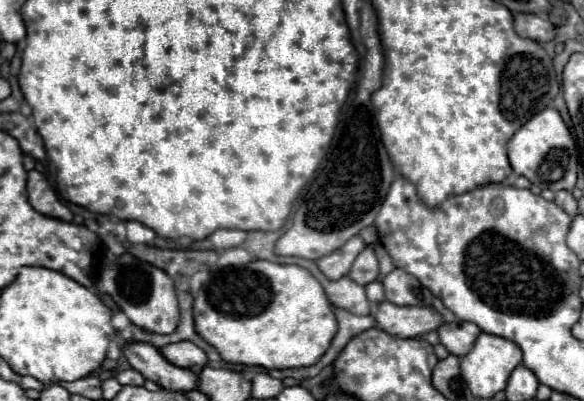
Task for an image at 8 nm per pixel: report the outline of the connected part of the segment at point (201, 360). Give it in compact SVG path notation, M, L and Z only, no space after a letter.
M181 341L181 343L171 343L165 345L161 349L163 357L167 361L171 361L177 367L185 367L185 369L201 369L207 365L207 355L203 349L199 349L195 343L191 341Z

